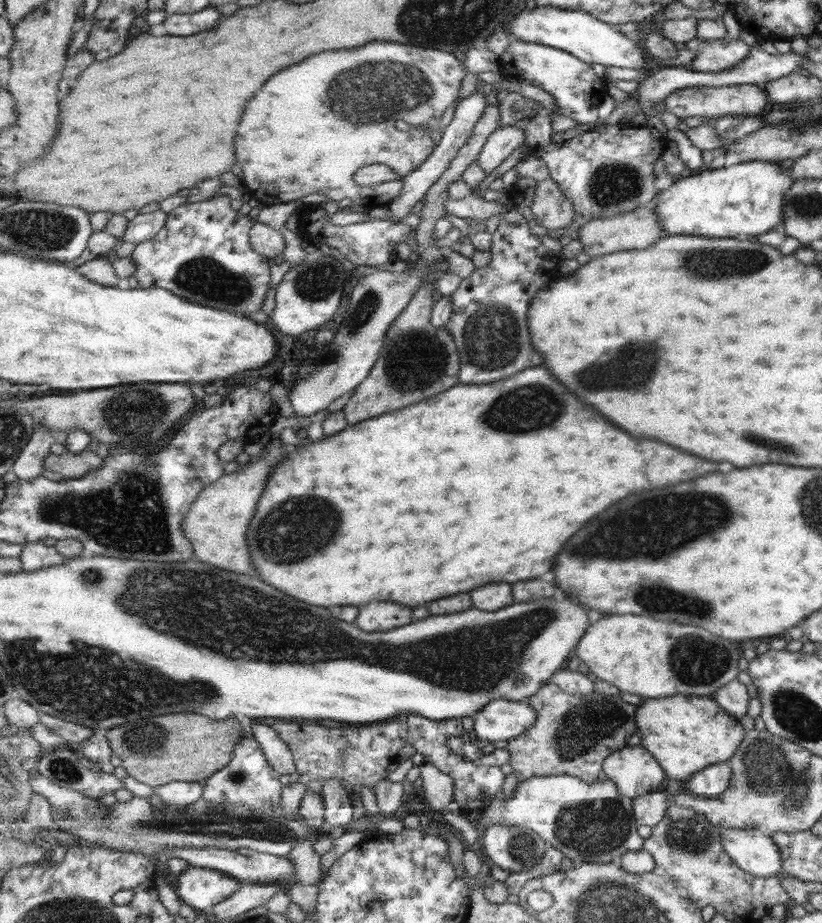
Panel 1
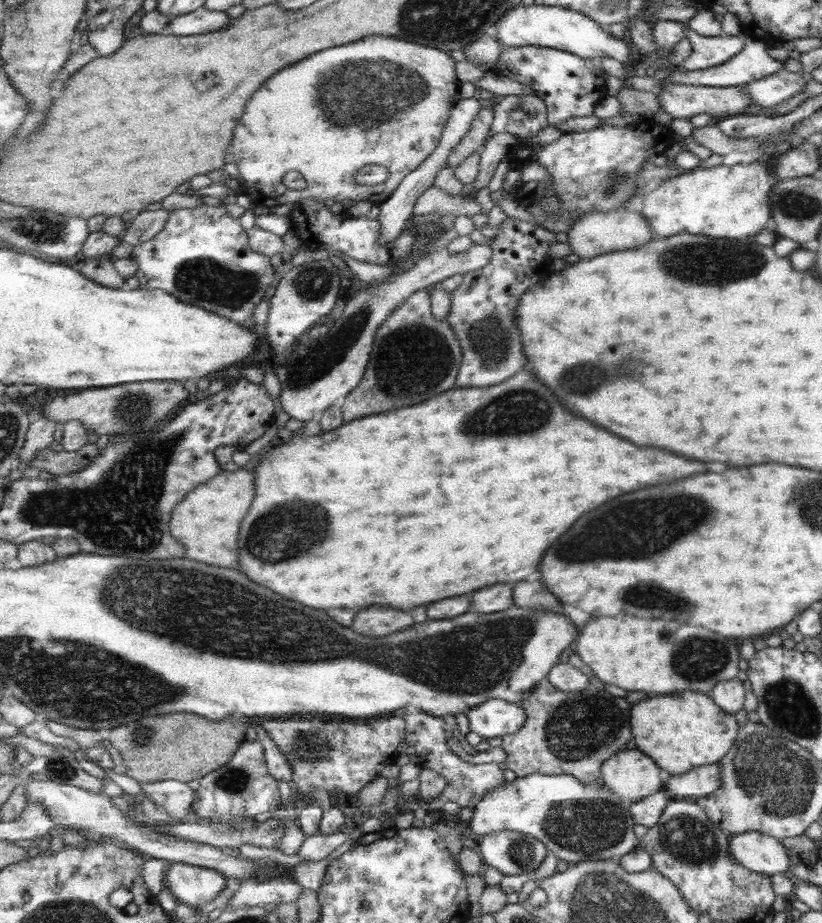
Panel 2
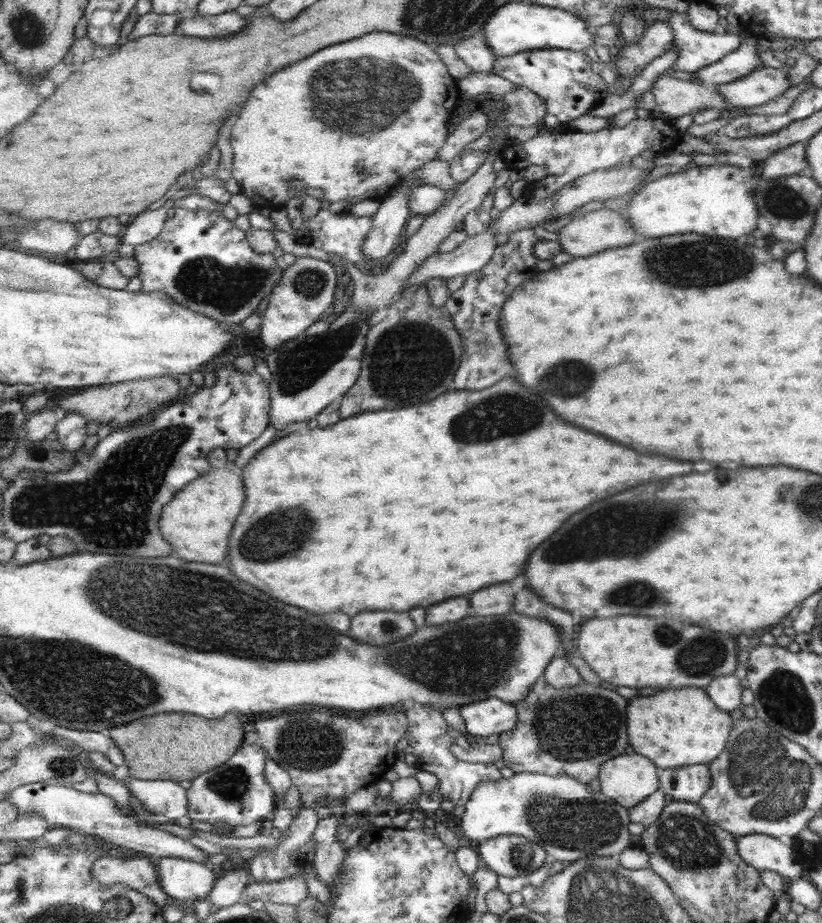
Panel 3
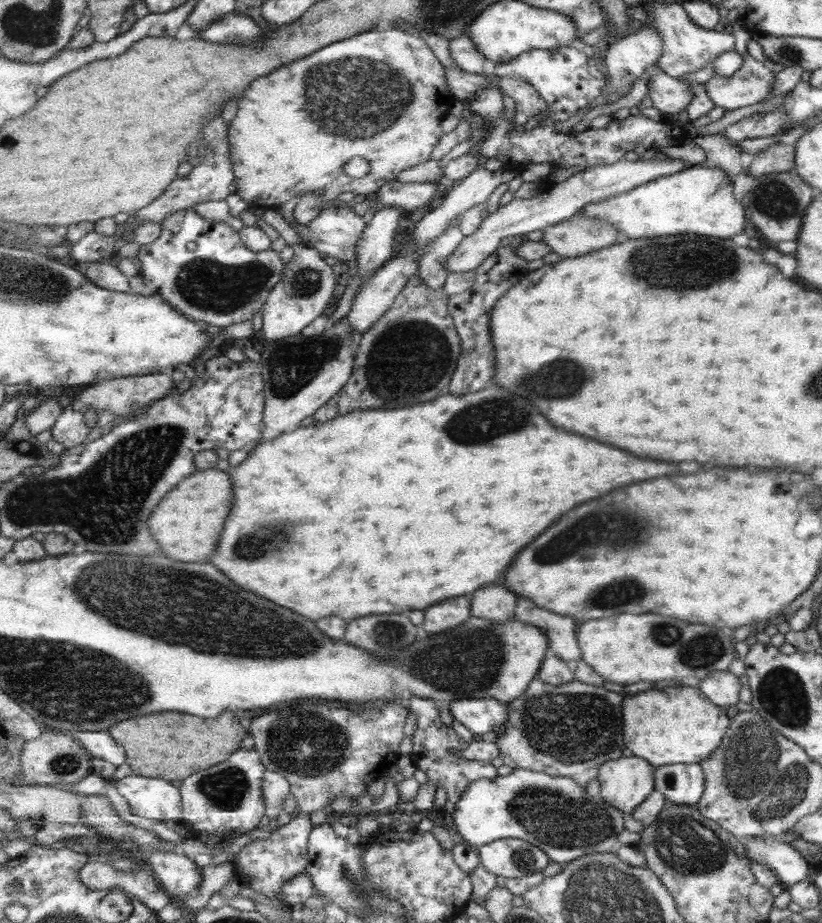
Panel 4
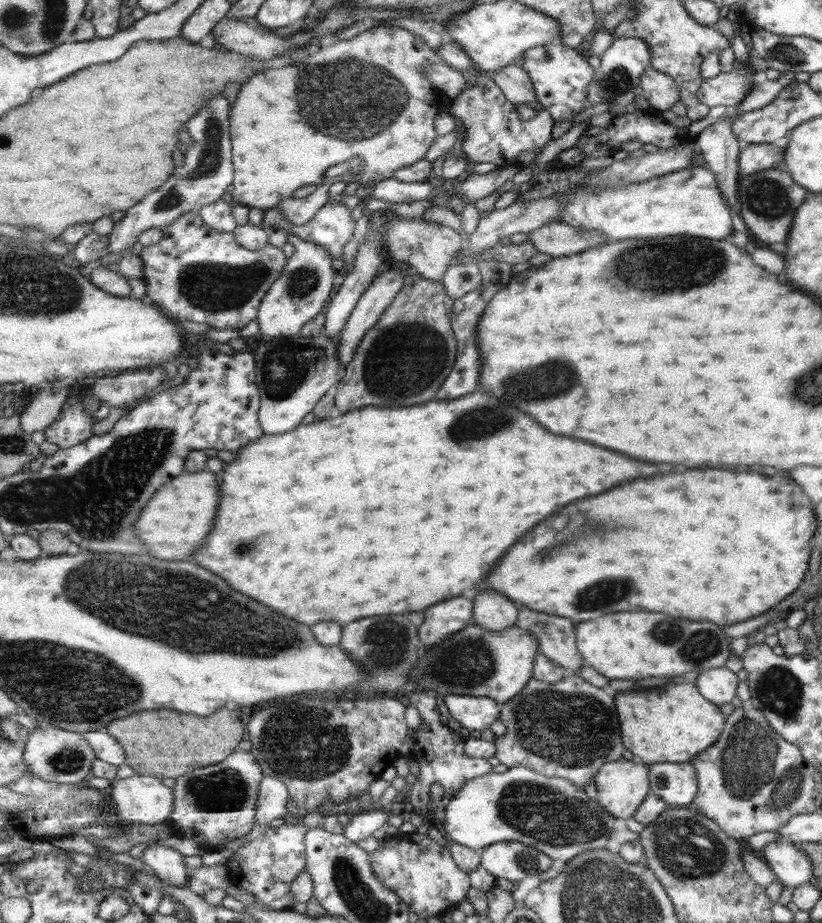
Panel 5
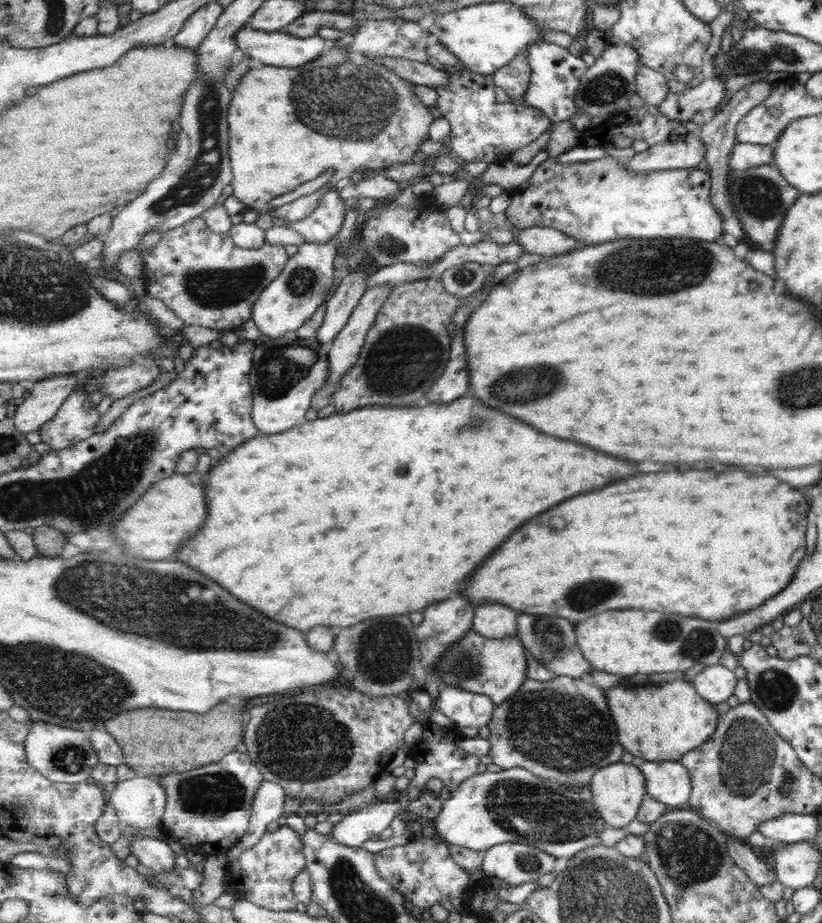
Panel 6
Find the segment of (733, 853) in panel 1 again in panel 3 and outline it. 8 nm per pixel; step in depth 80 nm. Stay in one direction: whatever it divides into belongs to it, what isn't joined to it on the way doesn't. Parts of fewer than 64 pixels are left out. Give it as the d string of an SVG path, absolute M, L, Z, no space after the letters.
M749 834L735 837L738 854L760 872L771 872L792 881L803 877L801 853L783 839Z

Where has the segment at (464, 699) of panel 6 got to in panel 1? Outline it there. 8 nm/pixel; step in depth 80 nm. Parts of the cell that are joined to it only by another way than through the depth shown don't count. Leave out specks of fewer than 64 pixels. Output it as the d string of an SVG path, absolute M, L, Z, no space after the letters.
M493 700L474 719L474 731L480 740L511 740L527 734L537 724L539 715L526 701Z

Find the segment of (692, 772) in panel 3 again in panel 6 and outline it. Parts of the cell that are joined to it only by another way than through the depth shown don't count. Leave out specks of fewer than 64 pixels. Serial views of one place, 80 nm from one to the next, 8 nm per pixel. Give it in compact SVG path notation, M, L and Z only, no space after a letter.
M636 760L648 781L648 794L674 808L685 808L693 790L688 769L679 762Z

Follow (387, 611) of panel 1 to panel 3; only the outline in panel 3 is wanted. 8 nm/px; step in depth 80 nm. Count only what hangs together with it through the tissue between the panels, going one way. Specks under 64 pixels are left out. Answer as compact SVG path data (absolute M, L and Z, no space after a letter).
M365 612L353 618L348 635L359 642L388 646L415 634L417 628L407 612Z

